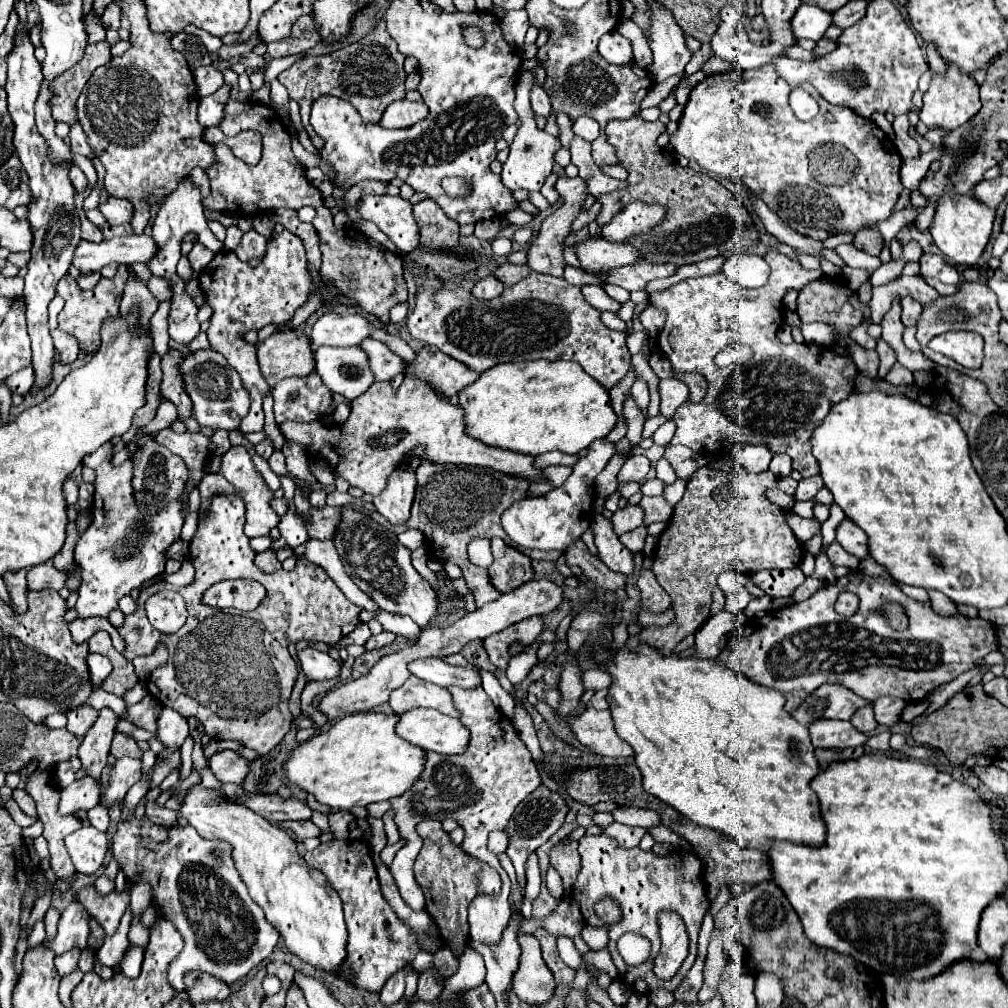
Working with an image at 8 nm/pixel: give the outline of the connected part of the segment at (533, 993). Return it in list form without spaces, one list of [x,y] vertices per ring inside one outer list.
[[[519,934],[521,960],[513,976],[513,992],[527,1004],[547,1004],[555,994],[555,980],[541,958],[539,940],[533,934]]]

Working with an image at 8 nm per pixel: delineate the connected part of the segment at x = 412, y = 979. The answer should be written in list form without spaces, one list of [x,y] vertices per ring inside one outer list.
[[[407,966],[405,968],[405,972],[407,972],[407,988],[405,988],[405,994],[403,994],[403,1000],[411,1000],[413,998],[413,994],[415,994],[415,990],[417,990],[417,976],[419,974],[415,974],[415,972],[411,972],[411,966]]]

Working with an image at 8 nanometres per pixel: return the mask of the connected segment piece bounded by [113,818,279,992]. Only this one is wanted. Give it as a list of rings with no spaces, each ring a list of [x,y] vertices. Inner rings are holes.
[[[131,818],[129,822],[121,822],[117,834],[113,836],[113,856],[117,858],[129,882],[151,884],[155,892],[153,902],[163,904],[163,908],[167,908],[165,918],[175,924],[175,928],[181,932],[185,940],[183,952],[169,966],[169,984],[177,992],[185,990],[183,978],[191,970],[201,970],[201,972],[213,974],[225,984],[233,984],[241,980],[245,974],[249,974],[263,960],[267,960],[269,954],[273,952],[279,940],[279,934],[275,932],[275,928],[271,928],[271,924],[267,924],[263,910],[251,900],[247,886],[239,878],[239,872],[231,858],[229,842],[201,838],[193,826],[165,828],[165,826],[155,826],[149,818],[143,818],[143,820]]]

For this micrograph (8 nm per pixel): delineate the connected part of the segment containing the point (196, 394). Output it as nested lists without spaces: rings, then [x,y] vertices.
[[[199,350],[183,358],[181,372],[185,378],[187,394],[193,400],[193,416],[201,426],[211,426],[215,430],[237,430],[241,418],[249,410],[247,390],[241,386],[239,374],[227,364],[225,356],[215,350]]]

